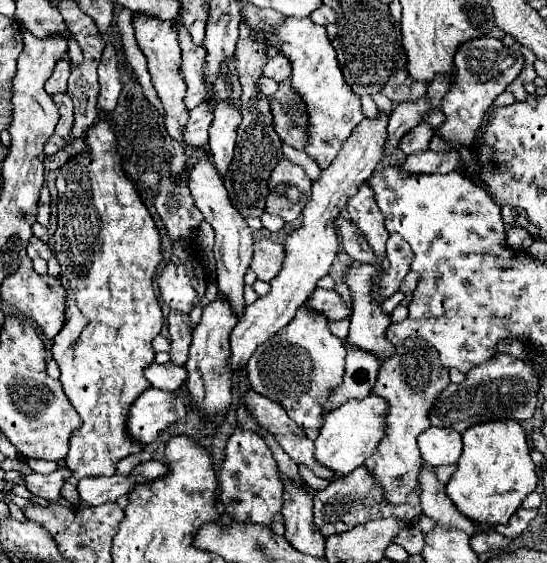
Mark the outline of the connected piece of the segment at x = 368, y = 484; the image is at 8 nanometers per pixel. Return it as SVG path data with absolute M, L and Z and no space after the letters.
M359 466L357 470L353 470L349 476L339 478L335 482L331 482L325 490L315 494L315 526L319 528L319 532L323 536L333 536L333 534L341 534L345 530L355 528L357 524L365 524L371 518L399 518L403 520L403 528L407 528L417 516L421 516L421 500L419 500L419 488L415 492L411 492L411 496L407 496L407 500L403 504L387 504L387 500L383 500L383 488L379 488L379 484L375 484L375 478L371 476L371 472L367 472L365 466Z

